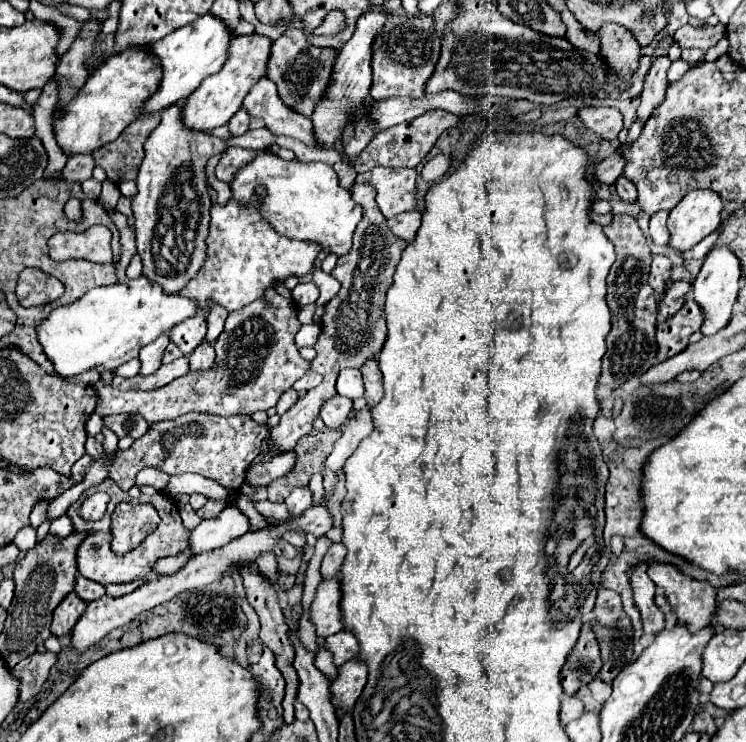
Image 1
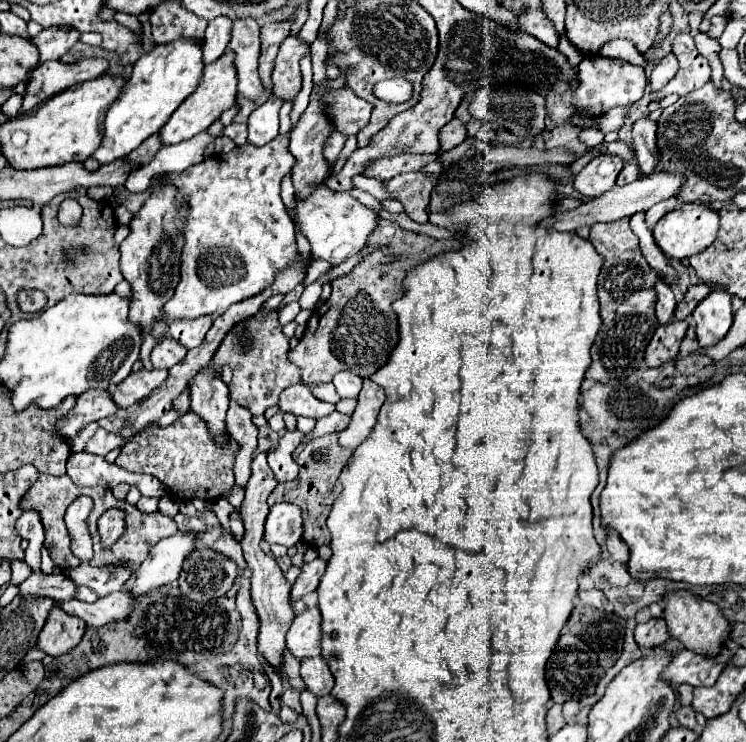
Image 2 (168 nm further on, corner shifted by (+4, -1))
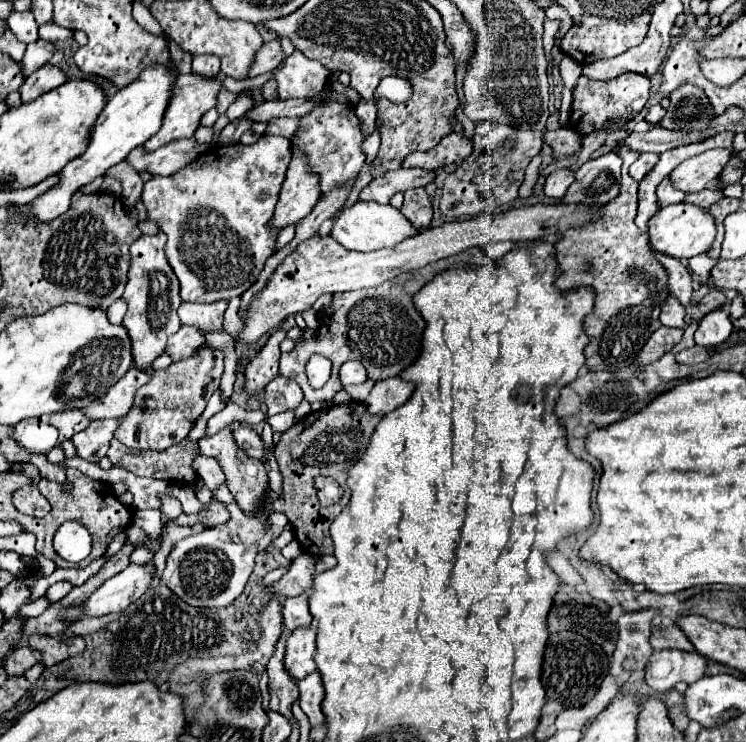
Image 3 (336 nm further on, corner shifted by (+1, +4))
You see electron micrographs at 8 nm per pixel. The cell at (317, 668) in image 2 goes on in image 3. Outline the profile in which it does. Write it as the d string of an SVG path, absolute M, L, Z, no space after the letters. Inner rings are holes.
M311 672L307 674L301 682L299 682L299 704L301 710L309 716L311 726L321 724L323 722L323 712L321 712L321 702L325 698L325 688L323 688L323 678L319 672Z

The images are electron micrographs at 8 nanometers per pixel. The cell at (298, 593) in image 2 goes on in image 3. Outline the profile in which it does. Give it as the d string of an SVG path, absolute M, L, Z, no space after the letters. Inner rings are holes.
M303 552L301 556L293 560L289 572L271 586L271 592L277 592L285 598L299 596L303 592L311 592L313 578L315 578L315 564L317 564L317 556Z

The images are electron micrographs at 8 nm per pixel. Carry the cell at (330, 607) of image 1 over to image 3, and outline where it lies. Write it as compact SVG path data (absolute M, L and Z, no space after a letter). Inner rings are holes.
M299 626L287 638L287 652L285 652L285 666L291 676L301 680L303 676L317 670L315 666L315 626Z

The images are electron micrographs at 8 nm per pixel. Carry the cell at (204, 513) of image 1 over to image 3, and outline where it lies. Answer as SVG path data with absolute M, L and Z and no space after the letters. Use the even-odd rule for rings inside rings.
M161 494L159 496L162 502L162 517L164 521L173 521L177 518L181 513L183 513L181 503L173 496L169 496L167 494Z

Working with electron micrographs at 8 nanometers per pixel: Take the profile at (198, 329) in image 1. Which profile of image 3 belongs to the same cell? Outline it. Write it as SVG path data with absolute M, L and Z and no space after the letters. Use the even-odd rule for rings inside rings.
M183 302L179 306L179 318L181 318L181 324L195 326L201 334L209 334L223 326L225 308L227 308L227 302L213 302L213 304Z

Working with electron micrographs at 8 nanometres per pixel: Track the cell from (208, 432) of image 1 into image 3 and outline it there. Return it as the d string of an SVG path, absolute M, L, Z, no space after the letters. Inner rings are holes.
M189 436L179 442L177 446L171 446L169 450L129 450L125 448L119 440L111 440L111 448L107 452L109 460L113 462L113 466L121 466L121 468L127 468L129 472L133 472L135 476L147 476L147 478L157 478L157 480L167 480L167 482L177 482L177 484L183 484L183 486L189 486L189 484L195 484L199 482L199 474L193 470L193 460L199 456L199 444L189 440Z

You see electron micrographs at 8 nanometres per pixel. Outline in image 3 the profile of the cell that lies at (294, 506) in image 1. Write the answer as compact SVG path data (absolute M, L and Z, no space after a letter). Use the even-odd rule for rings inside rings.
M229 504L227 510L231 514L229 522L179 540L167 556L167 566L161 574L161 580L191 606L223 608L231 604L243 592L253 572L257 552L265 550L289 526L289 520L283 512L269 510L267 518L247 518L237 504Z

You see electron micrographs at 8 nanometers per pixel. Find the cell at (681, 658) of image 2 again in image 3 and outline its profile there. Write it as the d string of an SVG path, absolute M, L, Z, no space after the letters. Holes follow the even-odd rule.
M659 650L647 662L645 680L657 692L671 690L677 682L693 684L707 674L707 660L697 652Z

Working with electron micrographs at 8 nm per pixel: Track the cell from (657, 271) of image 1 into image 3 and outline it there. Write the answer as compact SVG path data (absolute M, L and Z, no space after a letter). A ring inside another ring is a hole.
M669 296L669 298L665 300L663 310L661 310L661 316L659 316L661 324L663 324L663 326L671 326L671 328L685 328L683 316L685 316L683 304L681 304L677 298Z

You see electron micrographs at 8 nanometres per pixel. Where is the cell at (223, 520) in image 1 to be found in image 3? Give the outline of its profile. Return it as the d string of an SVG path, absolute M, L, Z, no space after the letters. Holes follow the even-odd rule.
M129 564L123 572L109 578L101 588L97 588L85 602L85 608L69 608L65 614L61 614L63 620L75 622L83 616L103 616L111 612L123 612L129 604L139 600L151 580L155 576L153 564Z

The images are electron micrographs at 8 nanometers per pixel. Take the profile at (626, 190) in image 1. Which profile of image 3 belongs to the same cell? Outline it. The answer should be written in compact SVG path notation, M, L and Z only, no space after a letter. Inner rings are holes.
M641 154L641 156L631 164L629 176L639 182L639 180L655 166L655 162L657 162L657 154Z

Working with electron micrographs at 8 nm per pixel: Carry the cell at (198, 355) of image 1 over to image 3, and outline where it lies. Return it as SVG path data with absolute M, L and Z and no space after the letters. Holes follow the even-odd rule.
M225 426L225 428L221 428L217 434L213 434L213 436L207 436L207 434L205 434L205 436L199 440L199 448L201 448L201 454L203 454L203 456L211 456L211 458L215 458L215 460L219 462L221 470L223 470L225 476L227 476L227 488L229 488L231 494L235 496L239 508L241 508L243 512L251 512L251 514L261 512L261 514L265 516L265 514L267 514L267 508L263 508L263 504L261 504L261 498L263 498L263 494L265 494L265 490L267 490L267 482L269 482L267 472L265 472L265 466L263 466L259 460L249 458L249 456L235 444L233 430L231 430L229 426Z

